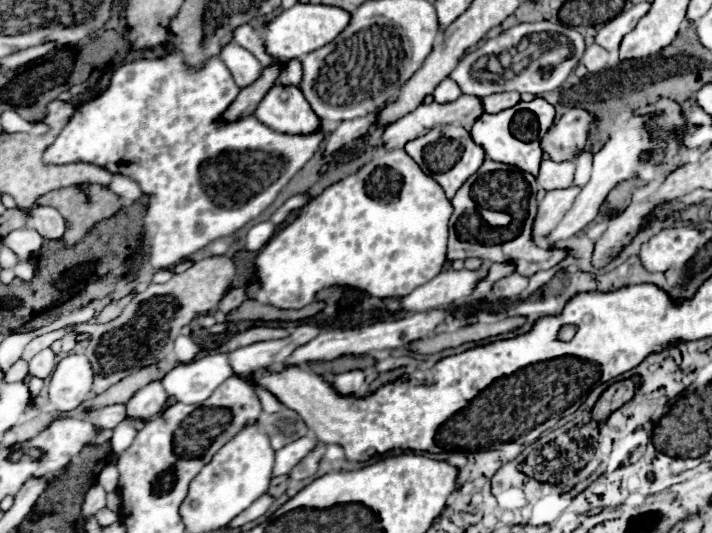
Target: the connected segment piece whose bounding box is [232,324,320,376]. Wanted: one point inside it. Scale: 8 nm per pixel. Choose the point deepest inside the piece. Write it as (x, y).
(272, 354)

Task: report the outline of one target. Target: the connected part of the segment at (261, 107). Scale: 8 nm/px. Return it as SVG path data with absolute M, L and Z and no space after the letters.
M274 84L260 100L254 114L272 130L288 134L308 134L316 130L316 124L320 124L298 86Z

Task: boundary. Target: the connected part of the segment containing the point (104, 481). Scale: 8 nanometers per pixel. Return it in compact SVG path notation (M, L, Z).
M107 464L97 477L97 482L106 492L117 490L119 474L115 465Z

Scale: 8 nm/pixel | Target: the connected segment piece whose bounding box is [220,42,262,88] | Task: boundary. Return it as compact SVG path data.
M228 42L226 46L222 46L220 60L228 66L228 70L232 72L240 88L246 88L248 84L252 84L252 80L256 80L256 76L260 76L262 64L248 50L240 48L234 42Z

